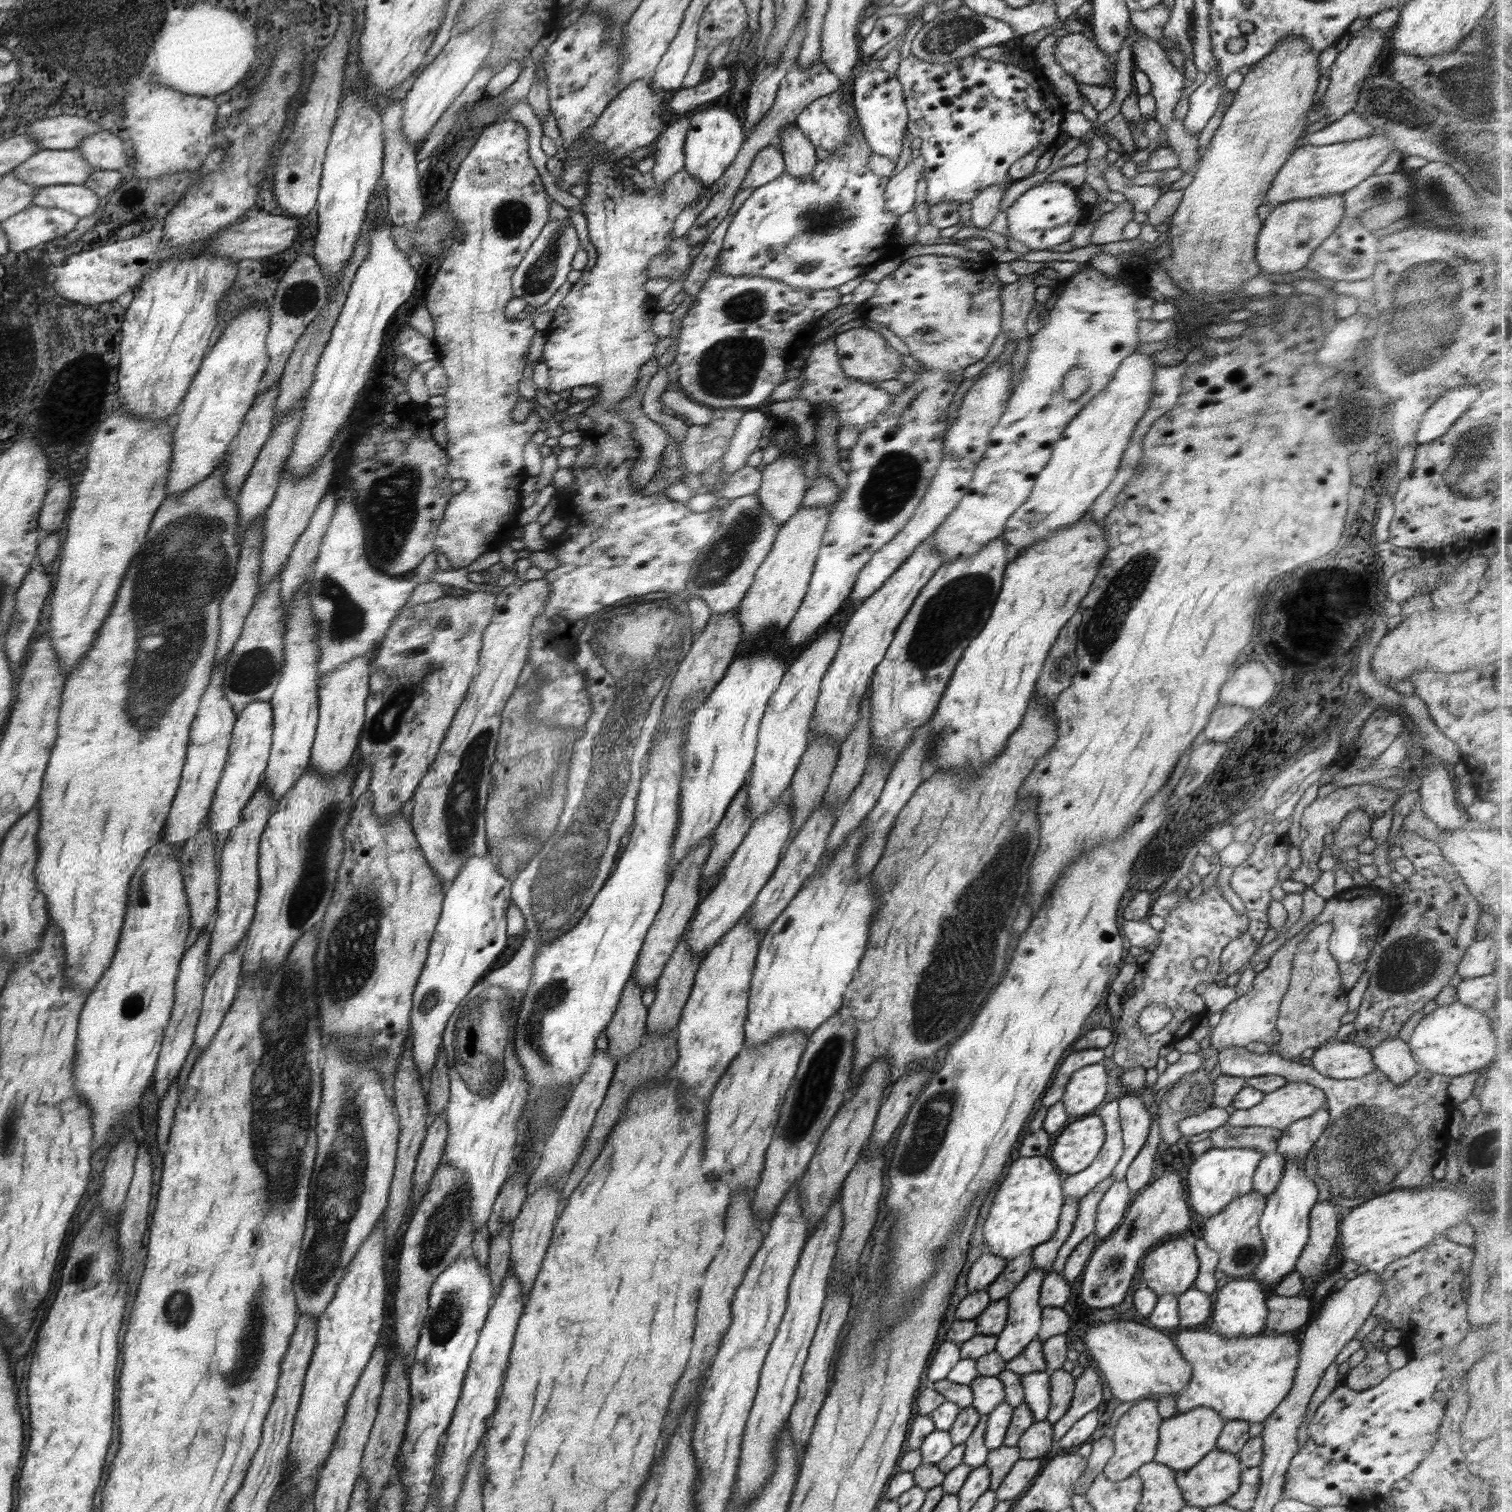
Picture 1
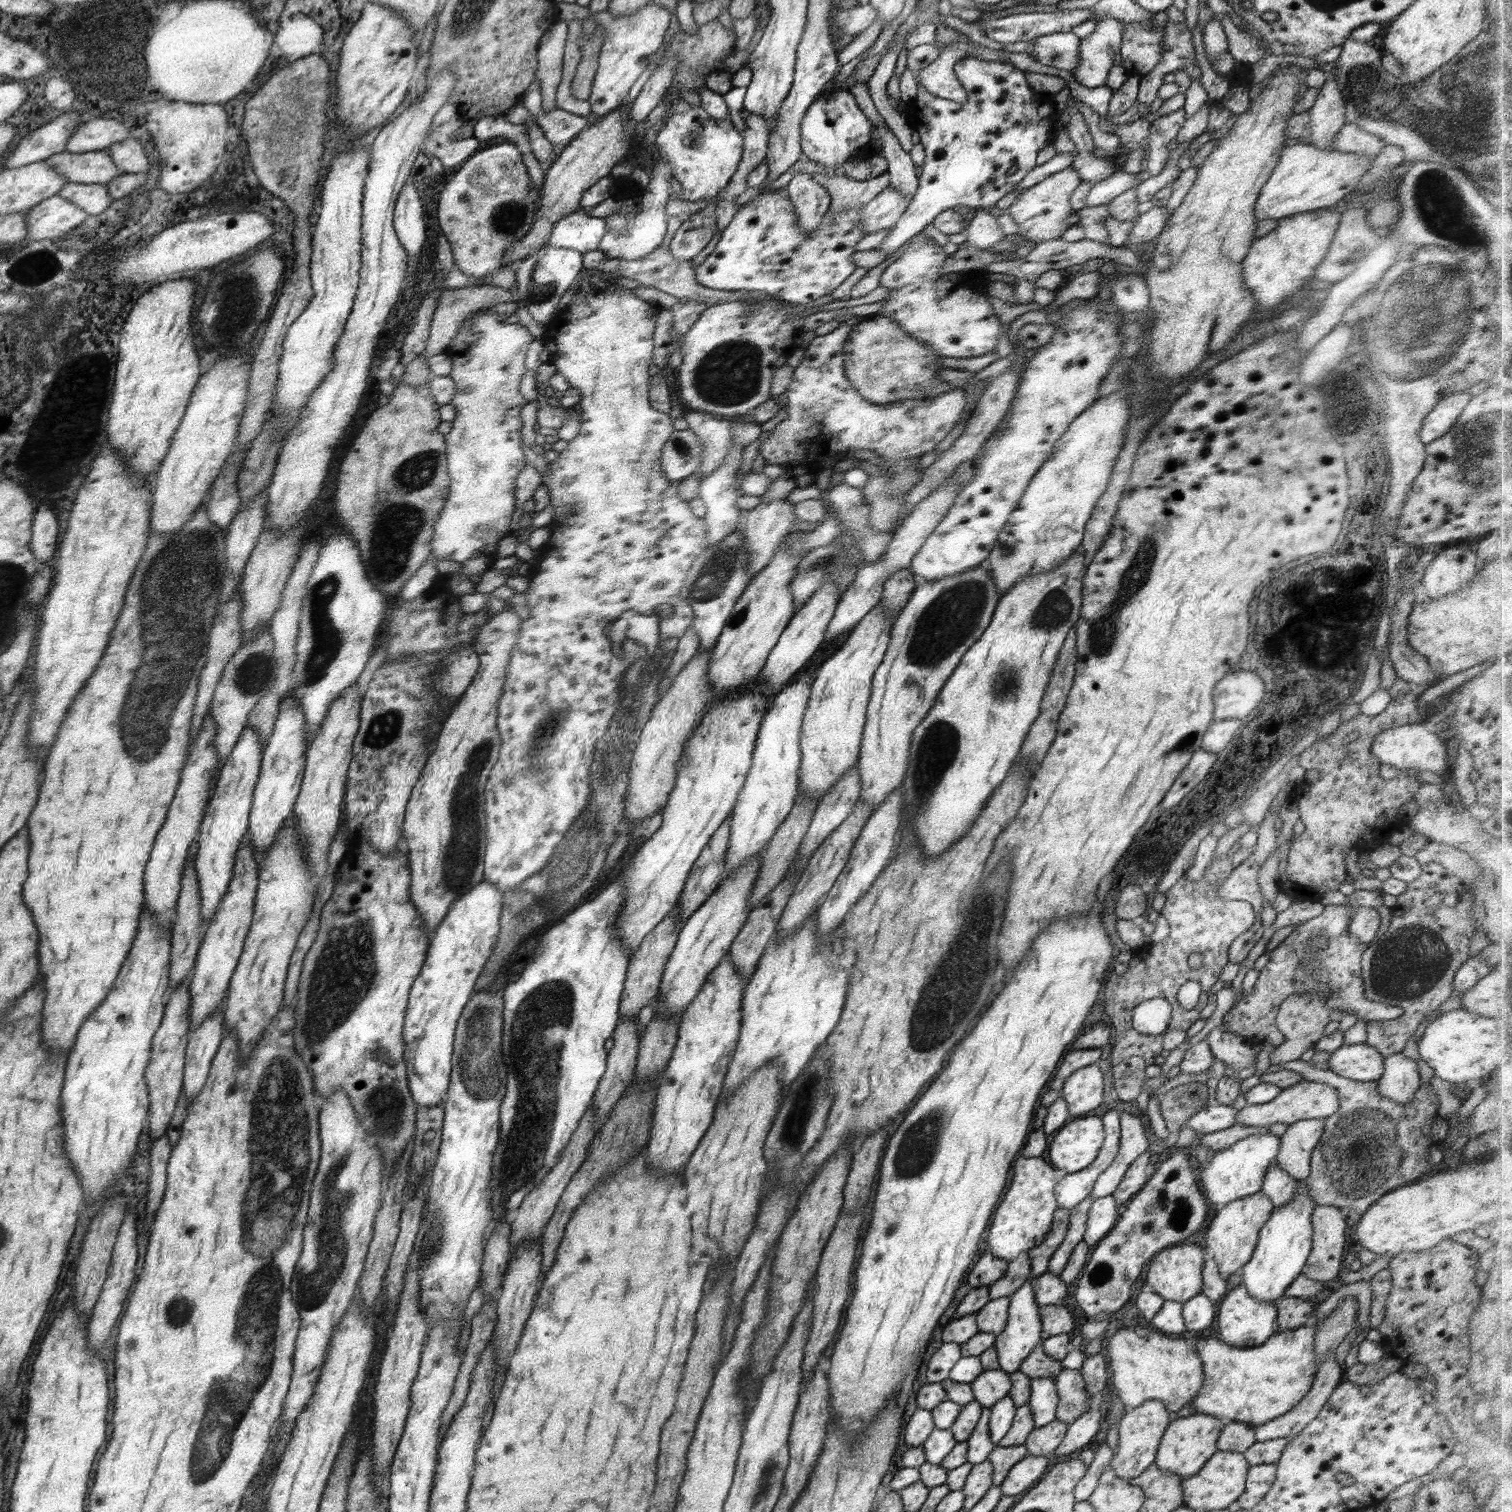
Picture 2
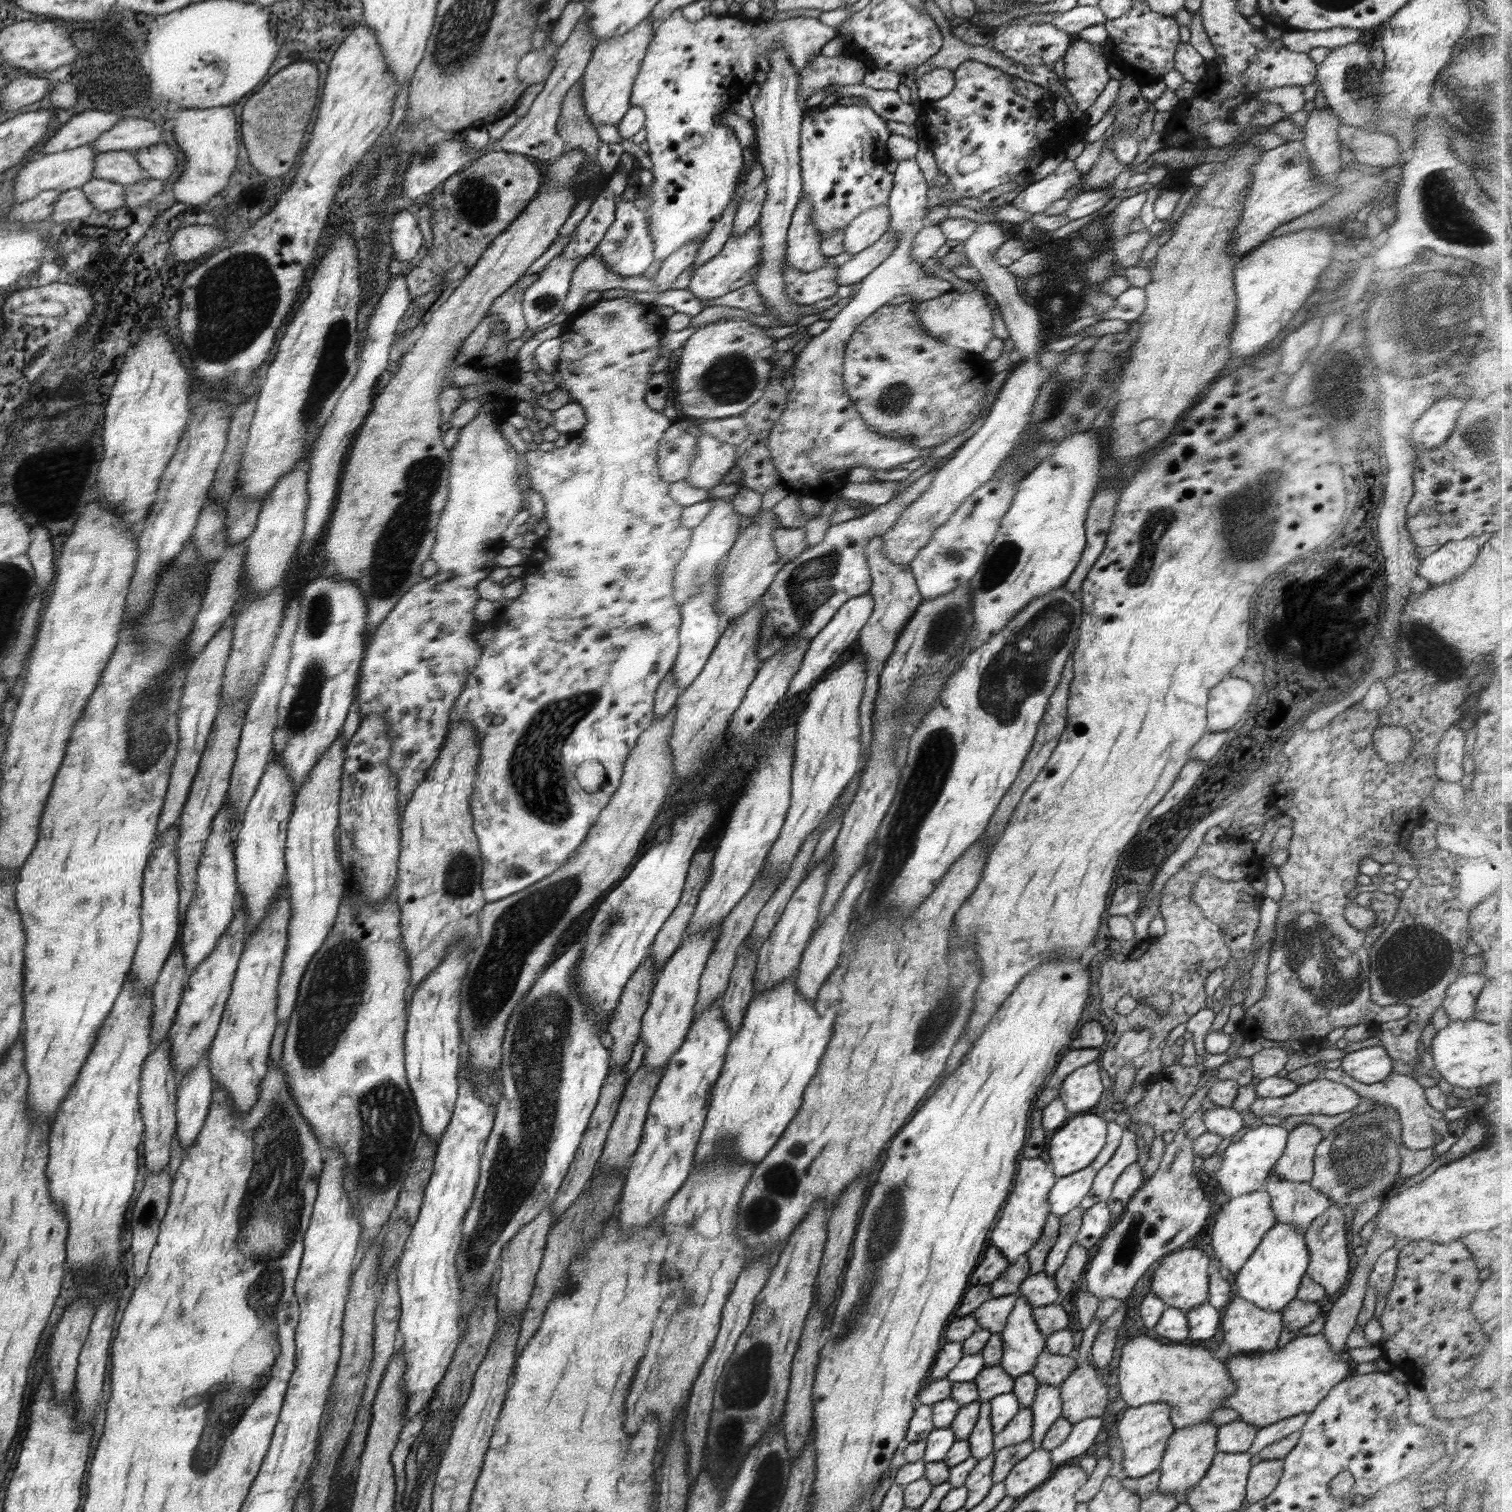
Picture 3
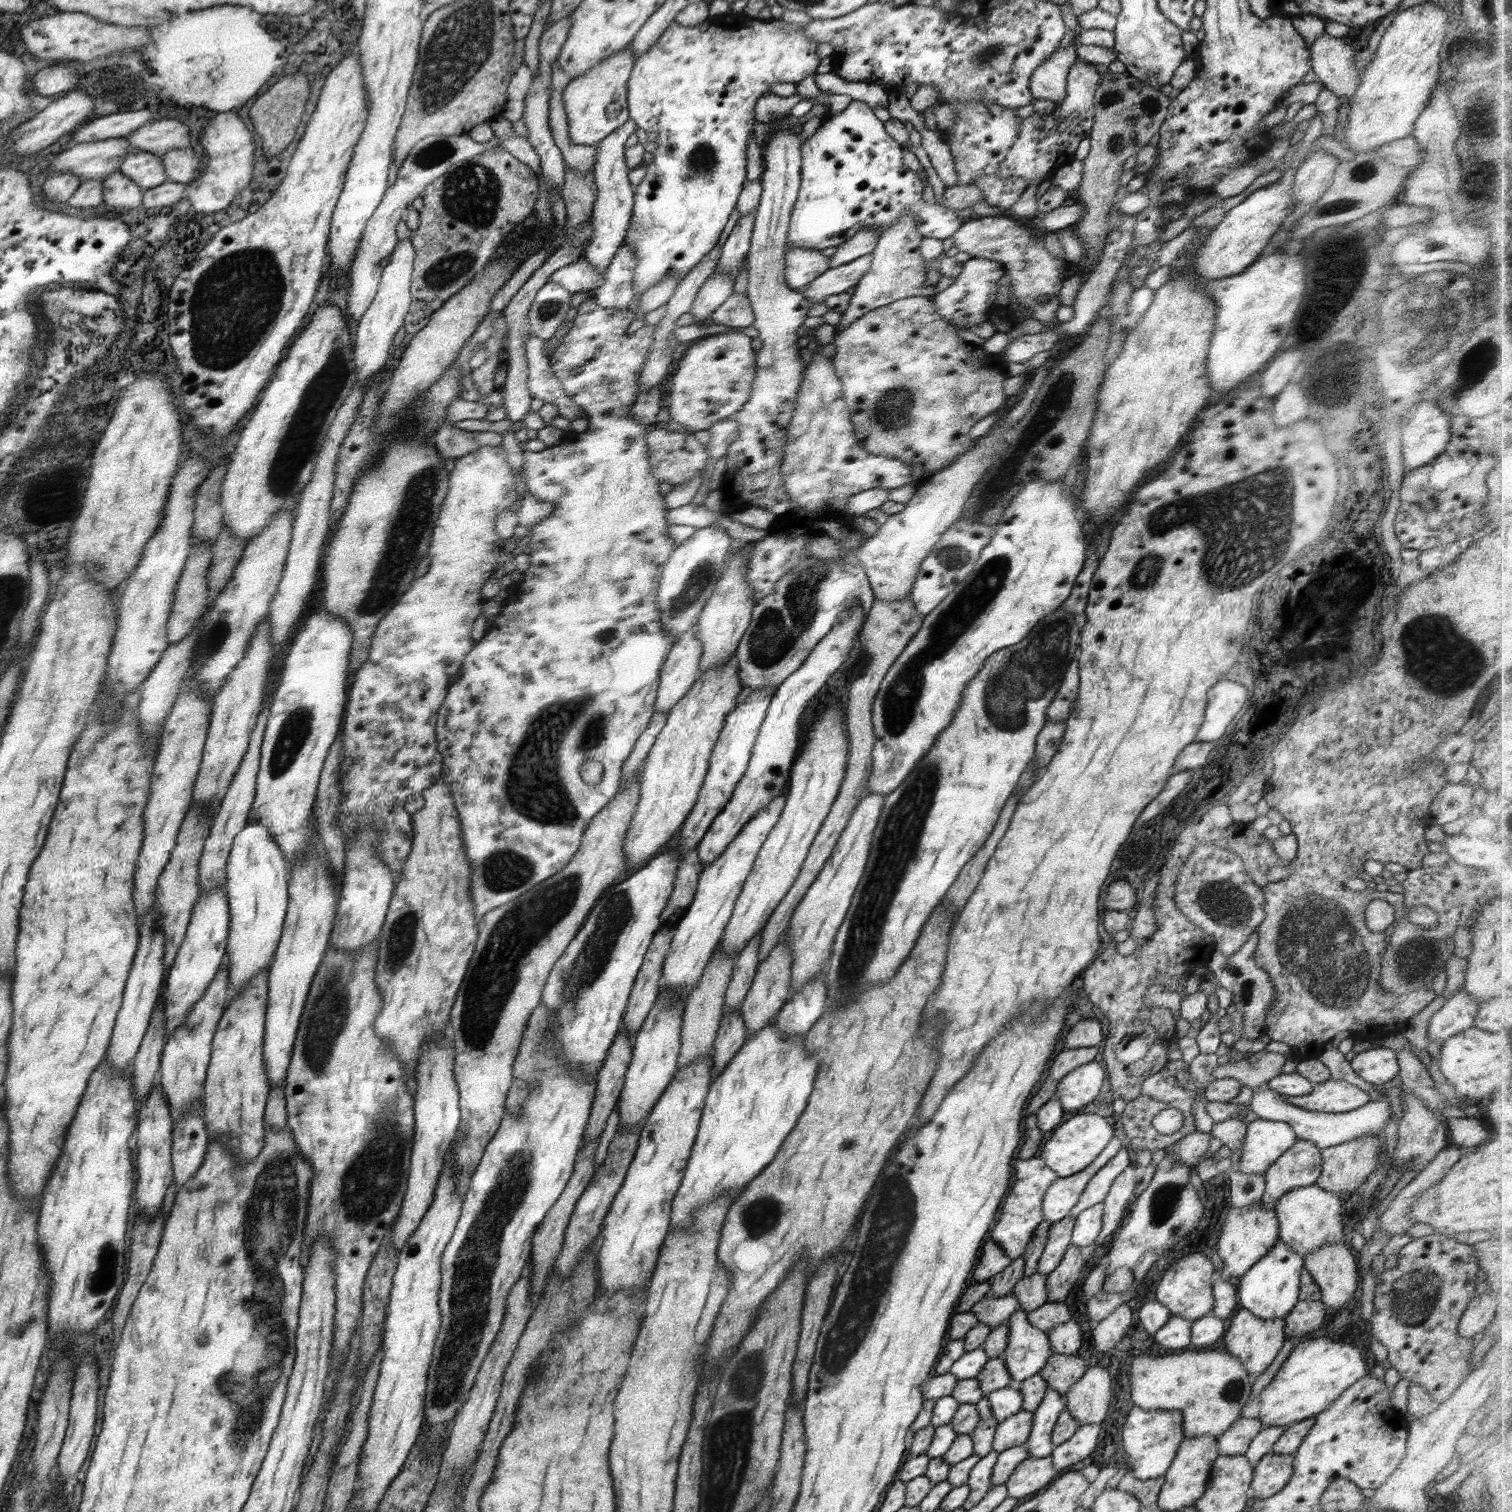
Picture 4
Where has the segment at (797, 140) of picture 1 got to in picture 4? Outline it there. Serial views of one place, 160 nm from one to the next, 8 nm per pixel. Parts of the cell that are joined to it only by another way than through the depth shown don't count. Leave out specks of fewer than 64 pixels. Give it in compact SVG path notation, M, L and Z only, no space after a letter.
M790 248L785 256L785 277L788 286L803 290L815 278L824 274L831 265L831 259L818 250Z

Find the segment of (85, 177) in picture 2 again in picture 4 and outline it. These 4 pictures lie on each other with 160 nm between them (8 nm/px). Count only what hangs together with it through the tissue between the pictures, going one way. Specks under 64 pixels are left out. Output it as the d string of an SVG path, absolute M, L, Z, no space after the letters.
M138 151L128 156L118 170L140 186L142 191L169 181L164 161L158 154L148 151Z

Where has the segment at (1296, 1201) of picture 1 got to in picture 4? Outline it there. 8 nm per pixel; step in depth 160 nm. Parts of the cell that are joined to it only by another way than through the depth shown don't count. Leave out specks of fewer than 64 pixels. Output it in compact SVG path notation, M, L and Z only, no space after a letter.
M1278 1240L1252 1268L1240 1277L1237 1289L1239 1306L1247 1308L1264 1320L1283 1319L1300 1301L1300 1273L1304 1270L1304 1259L1288 1244Z

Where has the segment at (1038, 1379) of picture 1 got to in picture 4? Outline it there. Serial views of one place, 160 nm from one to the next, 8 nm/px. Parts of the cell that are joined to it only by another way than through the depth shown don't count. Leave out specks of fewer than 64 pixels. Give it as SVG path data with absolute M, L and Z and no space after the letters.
M1044 1387L1040 1404L1033 1412L1032 1429L1028 1440L1023 1445L1030 1455L1044 1458L1051 1456L1054 1443L1051 1434L1058 1423L1060 1413L1065 1409L1064 1395L1050 1387Z

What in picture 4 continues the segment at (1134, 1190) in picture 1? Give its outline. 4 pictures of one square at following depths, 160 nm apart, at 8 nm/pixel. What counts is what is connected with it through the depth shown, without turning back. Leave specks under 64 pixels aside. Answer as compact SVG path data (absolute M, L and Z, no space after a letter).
M1128 1166L1112 1184L1112 1189L1103 1201L1103 1227L1098 1238L1093 1242L1096 1247L1100 1246L1110 1234L1115 1233L1121 1224L1123 1218L1127 1215L1129 1205L1136 1198L1134 1190L1138 1183L1134 1178L1135 1166Z

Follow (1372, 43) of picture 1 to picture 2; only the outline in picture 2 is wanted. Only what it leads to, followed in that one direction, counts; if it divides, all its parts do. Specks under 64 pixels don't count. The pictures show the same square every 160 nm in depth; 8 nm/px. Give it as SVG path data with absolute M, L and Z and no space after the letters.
M1335 62L1322 63L1327 78L1312 108L1307 112L1311 122L1308 143L1321 149L1331 148L1333 138L1346 123L1347 102L1337 86Z

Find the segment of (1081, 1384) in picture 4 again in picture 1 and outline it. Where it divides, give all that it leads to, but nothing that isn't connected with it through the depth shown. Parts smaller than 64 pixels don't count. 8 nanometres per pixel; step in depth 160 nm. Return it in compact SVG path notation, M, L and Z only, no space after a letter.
M1064 1369L1055 1370L1049 1373L1050 1385L1050 1408L1045 1418L1049 1424L1054 1425L1064 1413L1070 1408L1070 1401L1073 1399L1075 1379L1071 1372Z

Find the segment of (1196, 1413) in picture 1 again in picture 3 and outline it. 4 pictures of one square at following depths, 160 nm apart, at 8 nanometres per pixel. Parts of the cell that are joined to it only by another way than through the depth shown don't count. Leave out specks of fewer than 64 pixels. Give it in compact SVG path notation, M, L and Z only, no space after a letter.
M1202 1422L1190 1428L1175 1430L1167 1440L1159 1466L1159 1489L1167 1495L1174 1495L1179 1503L1185 1502L1186 1491L1199 1483L1210 1468L1217 1449L1217 1426Z

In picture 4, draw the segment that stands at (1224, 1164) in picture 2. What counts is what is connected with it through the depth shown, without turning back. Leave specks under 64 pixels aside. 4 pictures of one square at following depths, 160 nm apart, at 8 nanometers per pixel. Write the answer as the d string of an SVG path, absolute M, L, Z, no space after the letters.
M1262 1119L1247 1124L1245 1138L1246 1144L1244 1144L1242 1152L1237 1155L1236 1163L1238 1171L1246 1175L1264 1175L1271 1164L1274 1164L1284 1152L1298 1142L1296 1133L1289 1124Z

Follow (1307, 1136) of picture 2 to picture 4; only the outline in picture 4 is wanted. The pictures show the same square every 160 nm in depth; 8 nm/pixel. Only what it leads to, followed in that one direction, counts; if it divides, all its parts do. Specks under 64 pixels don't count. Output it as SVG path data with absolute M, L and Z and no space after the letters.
M1300 1140L1266 1170L1266 1190L1262 1206L1273 1210L1277 1200L1296 1188L1316 1185L1322 1172L1321 1149L1308 1140Z

